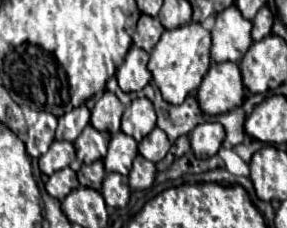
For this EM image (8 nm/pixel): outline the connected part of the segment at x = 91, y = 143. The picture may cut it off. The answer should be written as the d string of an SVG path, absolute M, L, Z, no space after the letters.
M90 124L82 130L82 134L74 140L76 148L76 160L80 164L92 164L96 160L102 160L106 150L108 150L110 134L94 130Z

